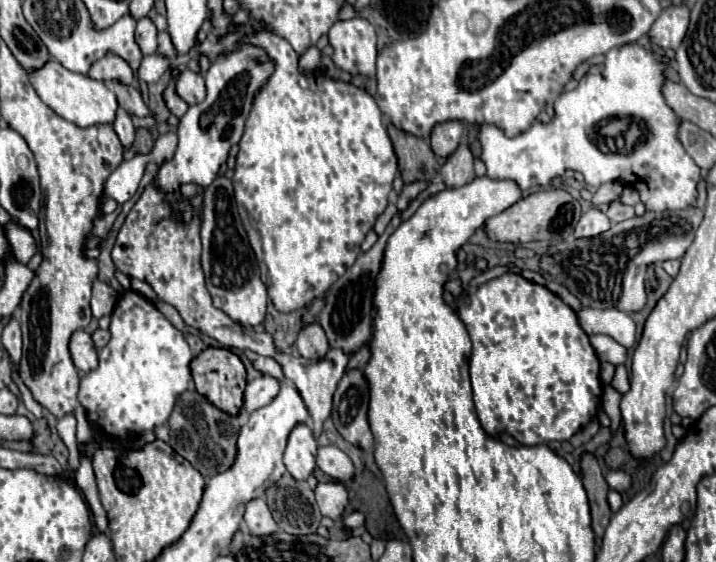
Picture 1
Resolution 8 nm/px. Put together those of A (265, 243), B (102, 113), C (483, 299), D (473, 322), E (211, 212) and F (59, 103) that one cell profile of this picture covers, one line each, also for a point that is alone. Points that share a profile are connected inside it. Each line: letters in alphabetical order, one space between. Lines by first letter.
A
B F
C D
E

